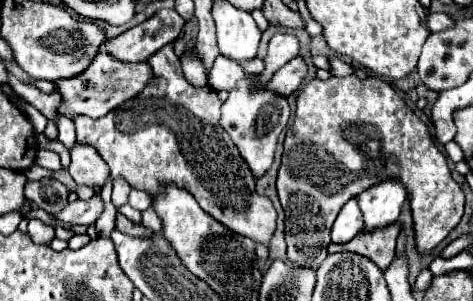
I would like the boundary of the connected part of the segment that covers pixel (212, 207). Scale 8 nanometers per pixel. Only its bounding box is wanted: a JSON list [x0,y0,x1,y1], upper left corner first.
[74,46,276,244]

